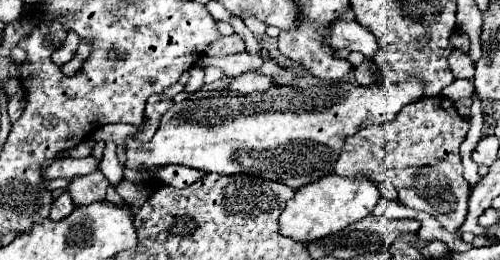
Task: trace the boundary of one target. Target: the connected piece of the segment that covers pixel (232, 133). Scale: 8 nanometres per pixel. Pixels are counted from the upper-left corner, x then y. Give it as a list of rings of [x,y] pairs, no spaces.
[[[407,79],[399,85],[375,85],[375,87],[361,87],[347,81],[323,83],[309,89],[295,89],[295,87],[273,87],[265,93],[251,93],[239,95],[235,91],[207,91],[195,93],[189,99],[175,103],[161,119],[161,125],[149,143],[135,141],[127,137],[127,161],[129,169],[149,169],[149,167],[163,167],[163,165],[185,165],[193,169],[201,169],[205,173],[219,173],[219,175],[259,175],[263,179],[271,179],[283,183],[297,191],[299,187],[319,181],[333,171],[335,161],[339,159],[341,147],[349,135],[355,135],[361,127],[387,123],[393,121],[395,115],[413,101],[421,99],[423,83],[419,79]]]

